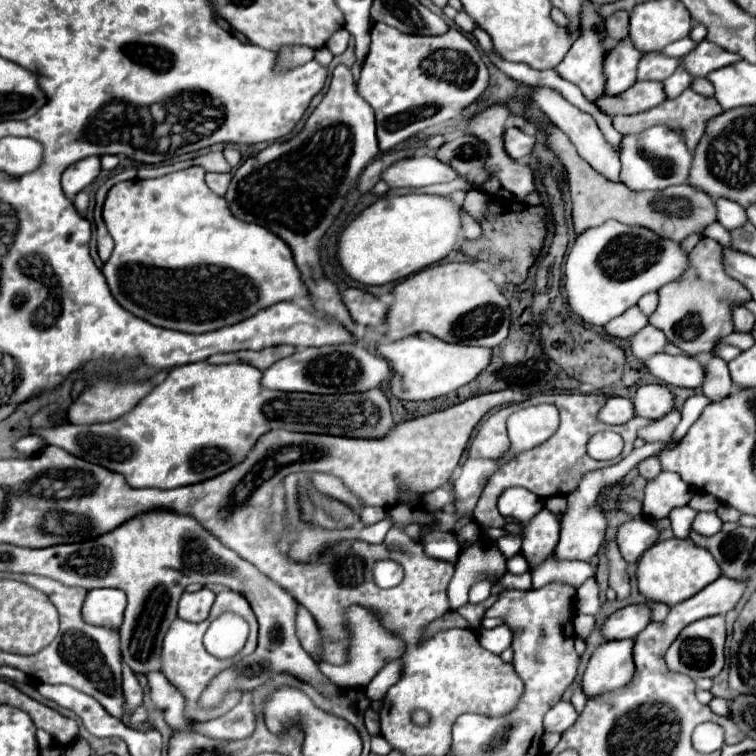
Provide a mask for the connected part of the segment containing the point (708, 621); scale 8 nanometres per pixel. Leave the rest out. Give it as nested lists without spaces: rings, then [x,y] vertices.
[[[710,616],[686,626],[680,636],[672,642],[666,652],[668,670],[680,672],[690,676],[692,680],[698,678],[714,678],[724,668],[724,640],[726,640],[726,626],[724,616]]]

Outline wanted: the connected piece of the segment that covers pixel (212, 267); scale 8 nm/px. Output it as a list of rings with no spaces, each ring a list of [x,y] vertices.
[[[192,166],[158,178],[120,182],[108,192],[104,202],[104,222],[116,242],[112,258],[102,268],[112,296],[134,316],[154,326],[186,334],[220,330],[276,302],[308,296],[288,244],[260,224],[236,220],[228,202],[206,186],[204,174],[204,168]]]

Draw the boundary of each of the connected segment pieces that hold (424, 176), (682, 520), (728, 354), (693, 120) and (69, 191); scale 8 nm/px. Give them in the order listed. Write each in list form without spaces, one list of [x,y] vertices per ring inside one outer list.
[[[430,156],[400,160],[382,172],[382,180],[386,180],[390,188],[424,188],[430,184],[450,182],[454,178],[458,178],[458,174],[452,166]]]
[[[684,506],[684,508],[678,508],[670,514],[670,520],[672,520],[672,532],[676,538],[688,538],[690,530],[692,530],[692,520],[698,512],[692,510],[690,506]]]
[[[720,344],[720,346],[718,346],[718,350],[714,350],[714,352],[716,352],[716,356],[720,356],[722,360],[730,362],[730,360],[734,360],[742,350],[740,350],[740,348],[736,348],[736,346],[730,346],[730,344]]]
[[[686,90],[682,96],[678,96],[676,100],[668,100],[668,102],[662,102],[658,104],[656,108],[652,110],[646,110],[646,112],[640,112],[640,114],[634,114],[634,116],[614,116],[614,128],[620,132],[620,134],[634,134],[634,132],[642,132],[644,128],[652,126],[652,124],[670,124],[672,128],[680,128],[684,132],[684,138],[686,138],[686,144],[690,150],[696,148],[696,144],[700,142],[702,134],[704,134],[704,128],[706,128],[706,120],[710,120],[712,116],[720,114],[722,108],[720,104],[716,102],[716,98],[704,98],[692,90]]]
[[[90,156],[84,160],[78,160],[76,164],[68,166],[62,172],[62,190],[68,198],[76,196],[80,190],[84,190],[88,184],[94,182],[94,178],[100,172],[100,158]]]

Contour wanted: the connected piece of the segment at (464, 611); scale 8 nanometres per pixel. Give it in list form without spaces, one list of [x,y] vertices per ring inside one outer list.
[[[490,596],[488,600],[484,600],[484,602],[480,602],[480,604],[464,604],[464,606],[460,606],[456,612],[460,614],[460,616],[464,616],[470,624],[472,624],[472,628],[476,628],[478,624],[480,624],[480,618],[484,616],[484,612],[494,604],[498,600],[498,596]]]

